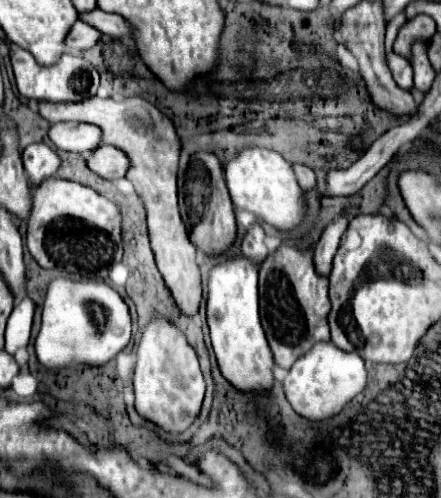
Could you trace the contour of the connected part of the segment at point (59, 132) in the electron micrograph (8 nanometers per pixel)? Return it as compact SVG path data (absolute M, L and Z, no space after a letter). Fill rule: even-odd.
M56 122L48 130L48 138L58 150L88 154L102 144L100 128L92 124L72 124L72 122Z

